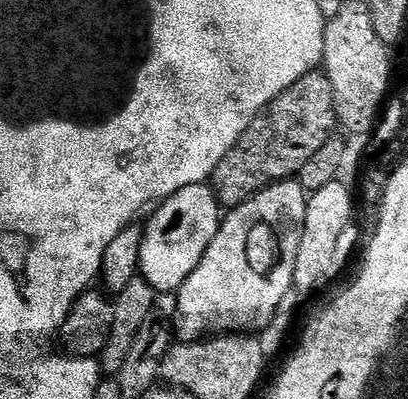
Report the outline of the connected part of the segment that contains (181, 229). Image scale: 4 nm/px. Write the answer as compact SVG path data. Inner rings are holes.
M206 184L180 188L180 192L165 199L154 212L150 223L144 226L139 258L140 276L159 295L173 295L184 280L196 272L200 260L204 260L204 252L208 252L208 244L212 244L216 236L220 225L218 197Z

